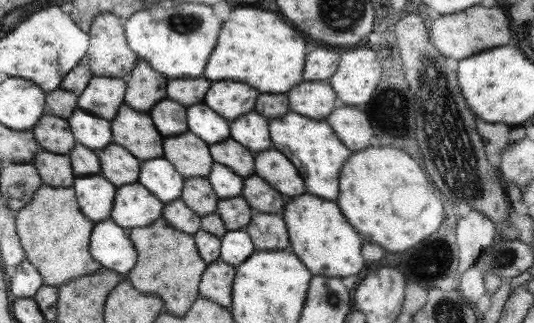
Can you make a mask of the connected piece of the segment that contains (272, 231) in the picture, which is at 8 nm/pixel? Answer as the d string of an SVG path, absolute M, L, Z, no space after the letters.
M257 212L244 230L256 249L260 251L274 251L274 249L288 247L286 227L278 215Z

